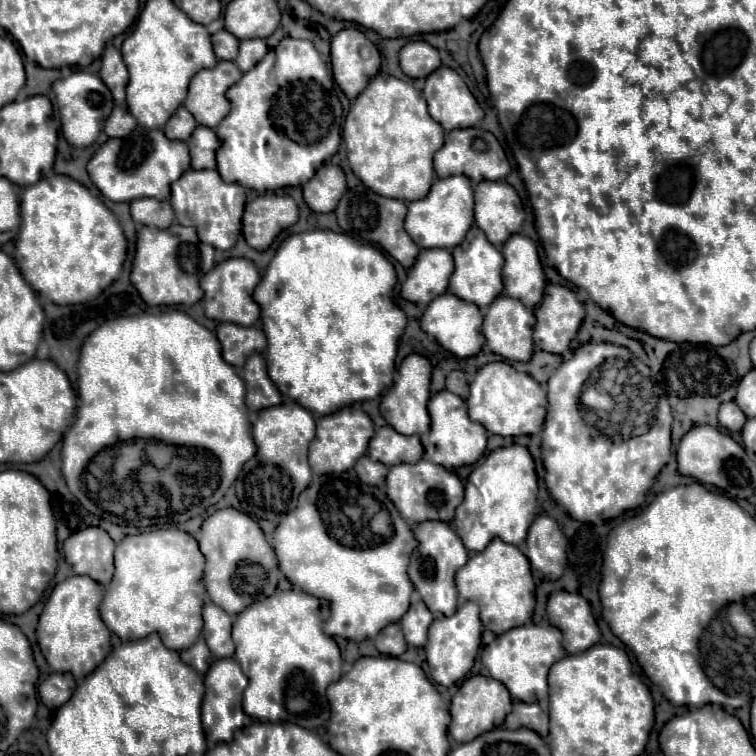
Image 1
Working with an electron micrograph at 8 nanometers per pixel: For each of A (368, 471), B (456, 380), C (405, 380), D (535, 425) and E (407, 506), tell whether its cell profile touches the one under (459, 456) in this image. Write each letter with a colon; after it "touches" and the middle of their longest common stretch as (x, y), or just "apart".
A: apart
B: touches (453, 393)
C: touches (428, 415)
D: touches (472, 419)
E: touches (439, 464)

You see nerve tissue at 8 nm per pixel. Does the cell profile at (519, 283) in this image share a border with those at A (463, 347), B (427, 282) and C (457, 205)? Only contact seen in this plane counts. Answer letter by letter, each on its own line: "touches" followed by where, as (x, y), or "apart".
A: apart
B: apart
C: apart

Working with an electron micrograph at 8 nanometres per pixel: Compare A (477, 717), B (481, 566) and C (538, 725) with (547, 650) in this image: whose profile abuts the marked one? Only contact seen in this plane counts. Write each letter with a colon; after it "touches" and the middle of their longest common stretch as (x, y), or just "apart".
A: touches (505, 686)
B: touches (513, 627)
C: touches (528, 703)

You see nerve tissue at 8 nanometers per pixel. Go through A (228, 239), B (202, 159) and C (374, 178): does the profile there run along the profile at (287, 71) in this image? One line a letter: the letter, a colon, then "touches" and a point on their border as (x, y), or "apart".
A: touches (229, 182)
B: touches (218, 148)
C: touches (341, 138)

